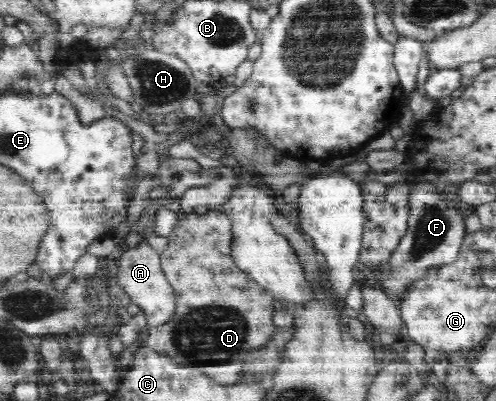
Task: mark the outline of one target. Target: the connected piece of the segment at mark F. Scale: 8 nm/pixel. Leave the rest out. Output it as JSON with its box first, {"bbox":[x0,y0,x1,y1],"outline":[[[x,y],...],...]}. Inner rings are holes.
{"bbox":[357,183,467,301],"outline":[[[420,183],[412,189],[413,197],[409,200],[408,227],[406,235],[399,239],[398,247],[389,255],[386,262],[382,262],[377,270],[357,263],[362,269],[362,283],[374,287],[381,287],[387,294],[397,301],[402,299],[410,285],[426,275],[432,267],[449,264],[459,256],[461,243],[467,233],[465,218],[457,213],[455,207],[441,199],[431,184]]]}

